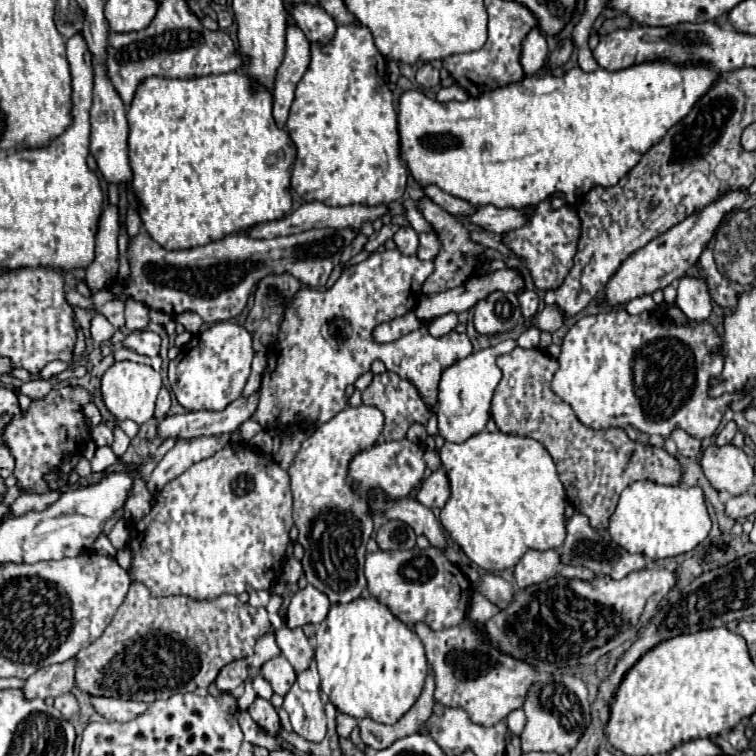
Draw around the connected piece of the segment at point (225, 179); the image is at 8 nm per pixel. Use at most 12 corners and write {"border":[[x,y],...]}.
{"border":[[246,73],[148,77],[128,109],[148,235],[290,211],[290,135]]}

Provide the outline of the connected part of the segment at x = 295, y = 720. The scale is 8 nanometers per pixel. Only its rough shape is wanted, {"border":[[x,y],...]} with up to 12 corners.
{"border":[[298,683],[284,695],[296,735],[322,741],[326,715],[318,691]]}

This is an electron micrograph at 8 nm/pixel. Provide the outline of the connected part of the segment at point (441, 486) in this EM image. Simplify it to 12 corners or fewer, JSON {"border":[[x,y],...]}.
{"border":[[438,469],[416,489],[416,499],[442,509],[450,487],[446,471]]}

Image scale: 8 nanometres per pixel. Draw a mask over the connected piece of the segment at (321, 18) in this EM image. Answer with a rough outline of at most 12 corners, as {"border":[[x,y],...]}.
{"border":[[294,3],[292,17],[312,43],[336,31],[322,7]]}

